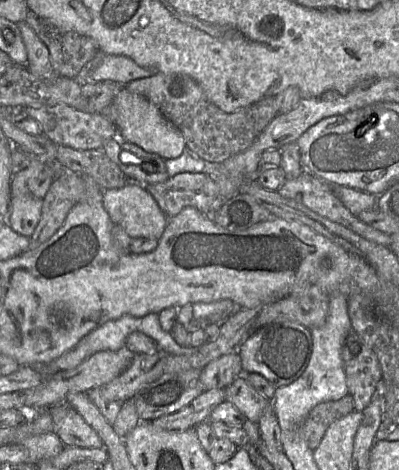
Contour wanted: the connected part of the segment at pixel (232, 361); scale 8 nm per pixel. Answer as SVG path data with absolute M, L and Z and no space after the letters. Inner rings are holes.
M237 350L212 360L201 369L200 382L205 390L224 389L244 374Z

